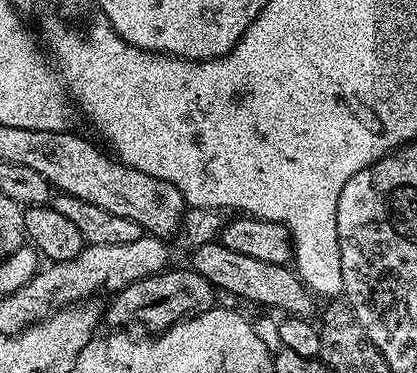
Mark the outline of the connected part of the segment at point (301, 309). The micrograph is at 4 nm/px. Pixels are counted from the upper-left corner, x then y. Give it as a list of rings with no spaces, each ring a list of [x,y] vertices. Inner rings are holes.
[[[219,241],[206,243],[203,249],[194,250],[192,255],[192,270],[207,277],[207,281],[211,281],[218,292],[225,294],[226,291],[229,295],[238,295],[239,298],[258,303],[261,307],[274,307],[295,319],[309,319],[312,316],[315,296],[292,266],[283,263],[271,265],[271,261],[246,257],[244,253],[235,253],[235,249],[227,249]]]

